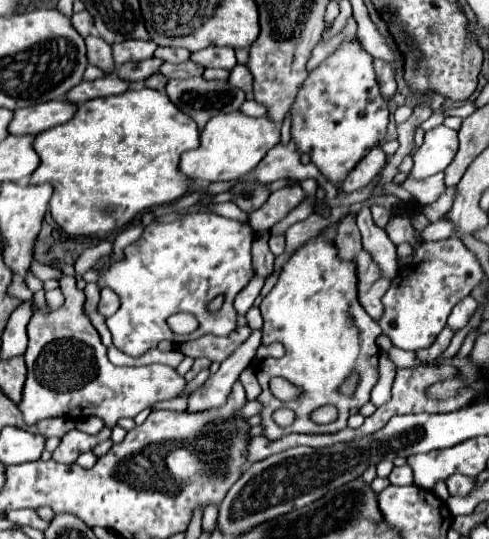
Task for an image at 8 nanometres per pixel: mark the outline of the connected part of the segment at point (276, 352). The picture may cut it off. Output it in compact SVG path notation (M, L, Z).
M273 343L273 345L269 345L269 347L259 347L257 349L257 355L255 357L259 357L259 361L263 359L263 357L281 357L283 355L283 345L281 343Z

